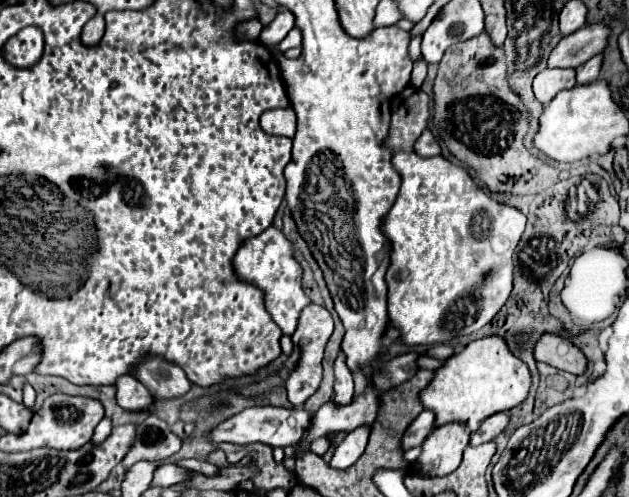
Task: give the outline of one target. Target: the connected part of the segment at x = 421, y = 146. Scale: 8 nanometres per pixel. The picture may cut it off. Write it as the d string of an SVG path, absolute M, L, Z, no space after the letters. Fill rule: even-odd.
M425 130L421 136L419 136L419 140L415 142L415 146L413 146L413 150L419 154L419 156L437 156L437 154L441 154L441 146L437 144L437 140L433 138L433 134L431 134L431 130Z

